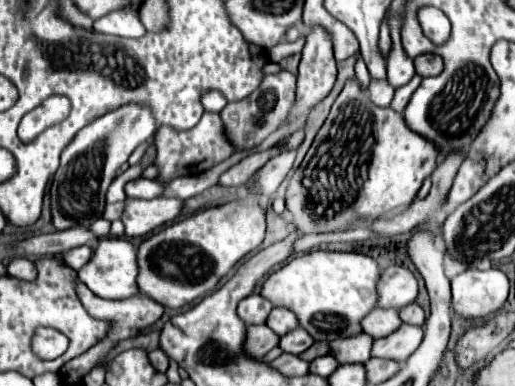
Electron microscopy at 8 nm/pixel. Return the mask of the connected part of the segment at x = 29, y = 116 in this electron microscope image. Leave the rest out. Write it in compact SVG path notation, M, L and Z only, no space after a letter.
M53 95L46 99L36 109L27 113L20 121L18 127L18 137L28 143L32 141L38 133L42 133L46 127L60 123L66 119L71 109L70 101L64 96Z

